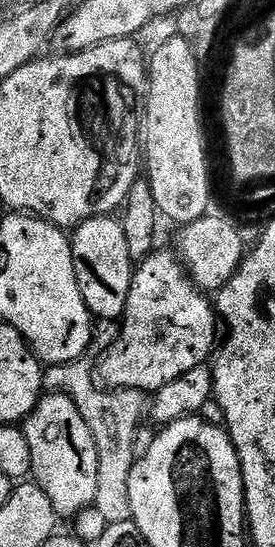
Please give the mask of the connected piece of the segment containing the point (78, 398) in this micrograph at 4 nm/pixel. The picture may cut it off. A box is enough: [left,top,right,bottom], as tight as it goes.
[44,355,146,525]

